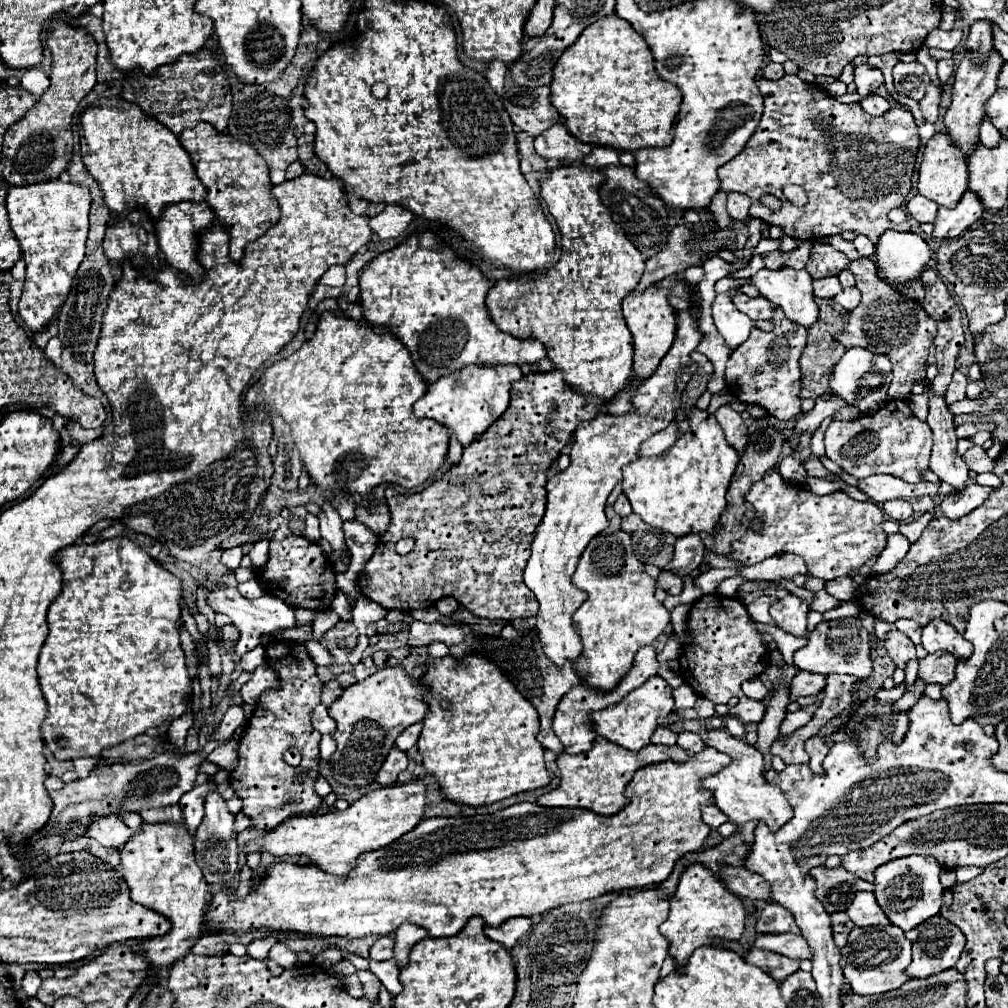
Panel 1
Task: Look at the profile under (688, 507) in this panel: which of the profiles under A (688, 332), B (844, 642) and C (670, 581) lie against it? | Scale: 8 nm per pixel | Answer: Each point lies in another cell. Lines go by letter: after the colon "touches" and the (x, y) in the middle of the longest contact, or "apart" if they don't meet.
A: touches (624, 466)
B: apart
C: apart

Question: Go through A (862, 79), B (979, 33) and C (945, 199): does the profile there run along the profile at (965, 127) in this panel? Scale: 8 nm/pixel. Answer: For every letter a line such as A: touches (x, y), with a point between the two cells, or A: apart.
A: apart
B: touches (975, 61)
C: touches (955, 146)

